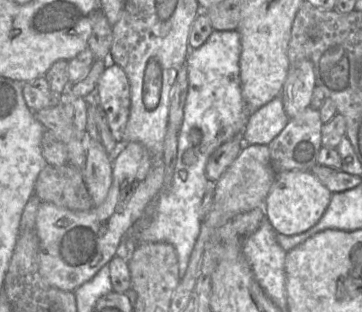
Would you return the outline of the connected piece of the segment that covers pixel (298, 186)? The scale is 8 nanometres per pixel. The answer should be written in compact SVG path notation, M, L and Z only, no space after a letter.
M291 170L277 174L264 202L267 221L278 234L303 233L316 225L329 206L332 193L310 170Z

